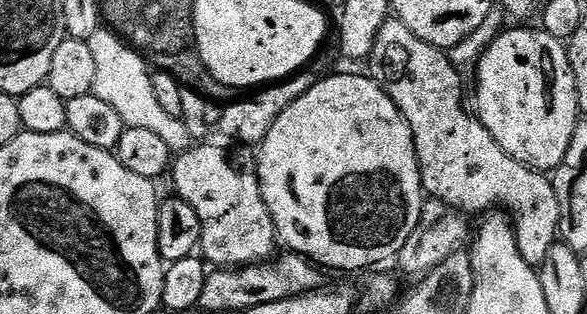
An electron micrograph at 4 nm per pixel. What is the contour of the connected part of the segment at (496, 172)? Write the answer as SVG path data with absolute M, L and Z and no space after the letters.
M391 18L384 22L384 26L380 26L380 34L376 34L368 67L370 79L375 80L390 95L392 102L396 102L400 114L412 130L425 195L443 200L463 214L485 214L497 208L504 210L514 227L514 238L524 262L531 266L541 264L550 247L559 239L560 210L557 208L556 190L551 184L551 177L516 162L516 158L500 150L496 138L488 134L477 115L470 113L469 116L466 113L466 108L462 105L462 80L458 77L461 75L450 61L449 55L443 49L416 38L416 34L412 34L412 30L404 26L404 22Z

